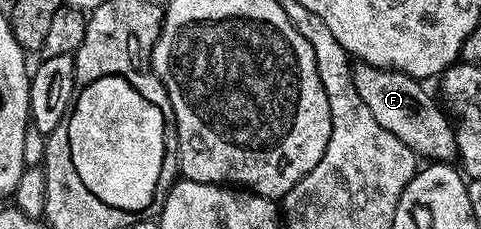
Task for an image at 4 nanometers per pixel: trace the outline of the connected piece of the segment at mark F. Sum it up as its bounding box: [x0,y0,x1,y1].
[352,62,457,163]

